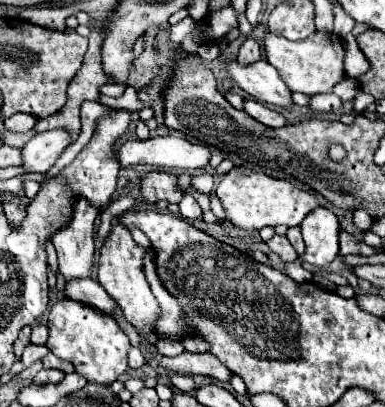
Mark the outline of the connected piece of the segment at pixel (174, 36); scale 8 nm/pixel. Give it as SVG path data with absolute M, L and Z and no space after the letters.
M193 18L181 20L179 24L171 26L171 30L169 30L169 42L171 42L171 44L181 44L181 40L183 40L193 28L195 28L195 20L193 20Z

